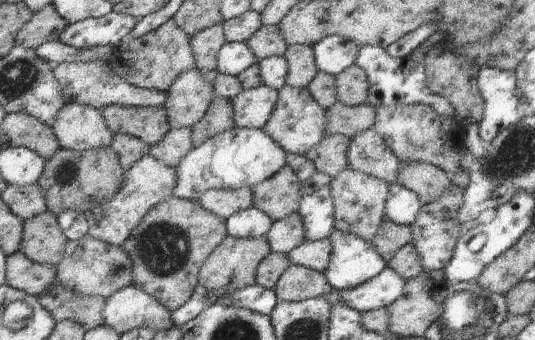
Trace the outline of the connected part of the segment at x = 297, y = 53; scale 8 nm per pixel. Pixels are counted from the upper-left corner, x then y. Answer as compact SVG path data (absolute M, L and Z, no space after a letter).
M288 45L284 57L288 66L286 85L292 88L307 88L319 71L315 64L312 47Z

